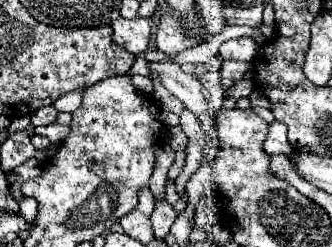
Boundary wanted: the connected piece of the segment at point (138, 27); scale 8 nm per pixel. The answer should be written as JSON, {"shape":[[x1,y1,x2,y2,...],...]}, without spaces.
{"shape":[[117,18,113,24,113,40,131,54,145,52,151,36,151,18]]}

